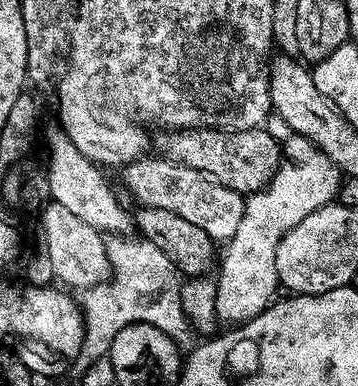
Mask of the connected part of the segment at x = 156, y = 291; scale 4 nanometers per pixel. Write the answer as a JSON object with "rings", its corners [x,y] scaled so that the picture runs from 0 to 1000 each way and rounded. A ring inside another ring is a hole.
{"rings":[[[307,609],[293,624],[307,718],[291,736],[268,736],[229,754],[221,772],[235,824],[232,886],[207,940],[232,959],[271,933],[291,930],[310,886],[344,847],[366,839],[427,842],[480,876],[511,907],[536,904],[550,865],[506,788],[508,723],[455,648],[405,614]]]}

